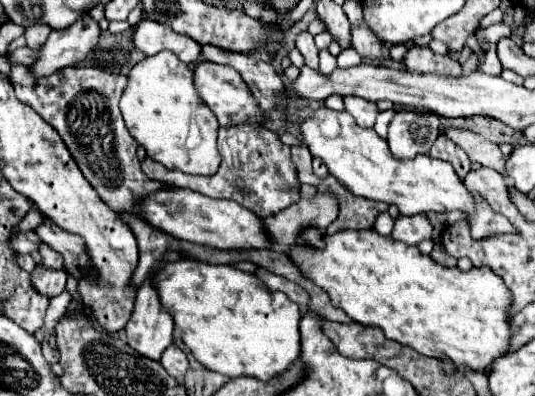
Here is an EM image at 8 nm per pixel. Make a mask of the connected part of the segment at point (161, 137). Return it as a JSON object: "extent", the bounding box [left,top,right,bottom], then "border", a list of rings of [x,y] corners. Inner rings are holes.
{"extent":[119,51,221,175],"border":[[[161,51],[139,61],[129,71],[127,79],[129,83],[119,107],[137,145],[167,169],[177,169],[189,175],[213,175],[221,163],[221,155],[217,151],[219,123],[213,111],[197,95],[189,65],[181,63],[171,51]]]}

